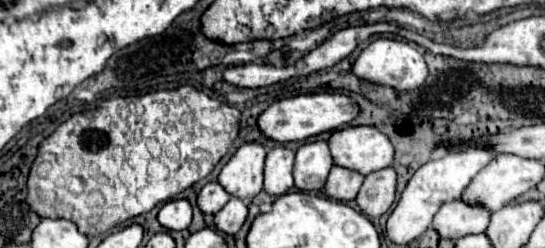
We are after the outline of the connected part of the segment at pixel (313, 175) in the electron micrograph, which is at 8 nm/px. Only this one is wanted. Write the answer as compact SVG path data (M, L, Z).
M312 141L296 151L294 183L300 191L320 191L334 165L326 141Z

